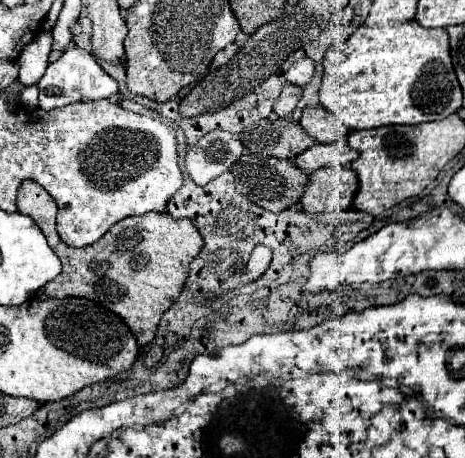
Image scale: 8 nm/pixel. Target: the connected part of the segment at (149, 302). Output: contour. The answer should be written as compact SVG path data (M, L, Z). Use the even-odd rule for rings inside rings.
M24 180L18 188L18 212L38 222L50 248L62 260L62 274L42 286L36 292L36 300L68 296L94 300L118 314L142 346L154 340L162 314L172 306L182 290L190 260L198 256L204 246L202 236L192 220L174 220L168 212L148 212L146 216L130 216L126 220L120 220L96 244L90 244L86 248L70 248L60 240L56 232L56 202L34 180Z

